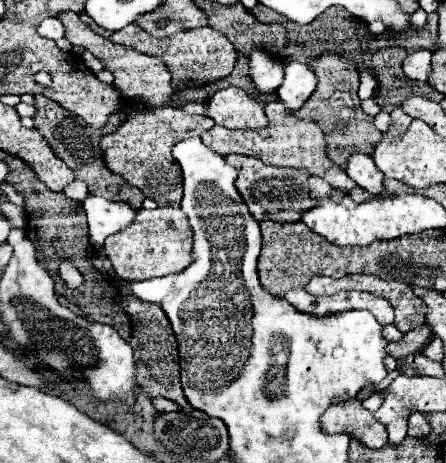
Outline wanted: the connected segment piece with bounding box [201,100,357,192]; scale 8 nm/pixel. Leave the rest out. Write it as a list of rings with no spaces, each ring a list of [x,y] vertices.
[[[281,100],[267,104],[269,126],[263,130],[227,130],[223,126],[213,126],[211,130],[201,134],[201,140],[221,156],[227,154],[245,154],[255,156],[269,166],[289,166],[295,170],[307,170],[309,174],[325,178],[333,188],[351,192],[357,184],[327,156],[327,142],[319,124],[307,118],[297,118],[293,110],[289,110]]]

